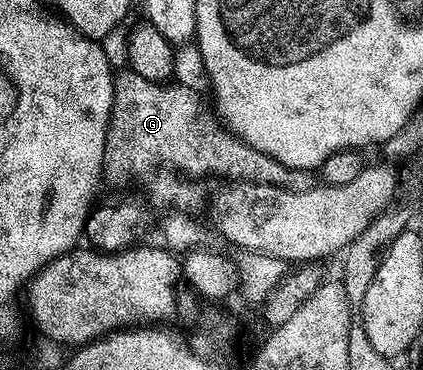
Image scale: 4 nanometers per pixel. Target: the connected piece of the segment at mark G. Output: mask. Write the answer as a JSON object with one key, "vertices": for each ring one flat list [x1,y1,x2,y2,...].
{"vertices":[[130,68,122,69,113,80,113,107,105,141,105,170,141,182,155,201,169,206,165,208,180,207,177,205,188,192,192,178,213,177,234,182,258,182,287,188,291,192,307,192,315,184,314,171,291,168,279,159,267,156,267,152,251,148,251,144,247,144,242,135,234,134,212,109,209,111,205,107,203,99,205,98,200,93,191,88,178,84,152,83]]}

